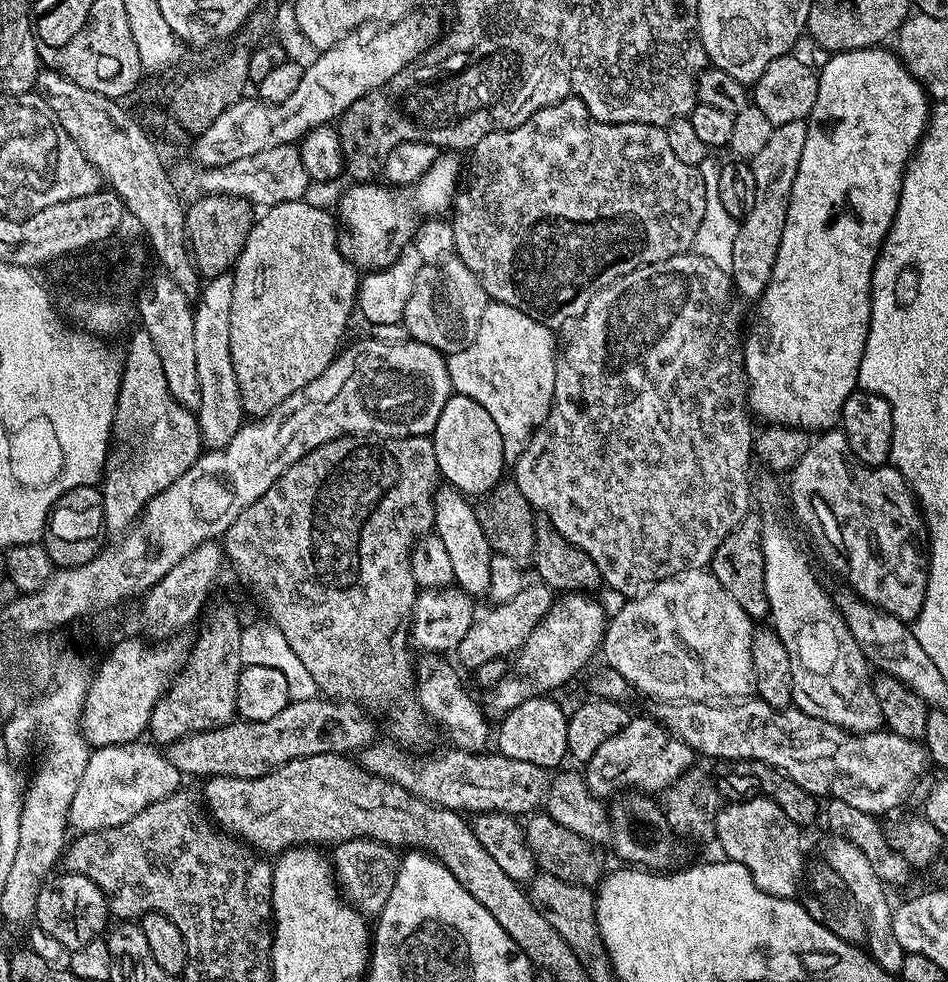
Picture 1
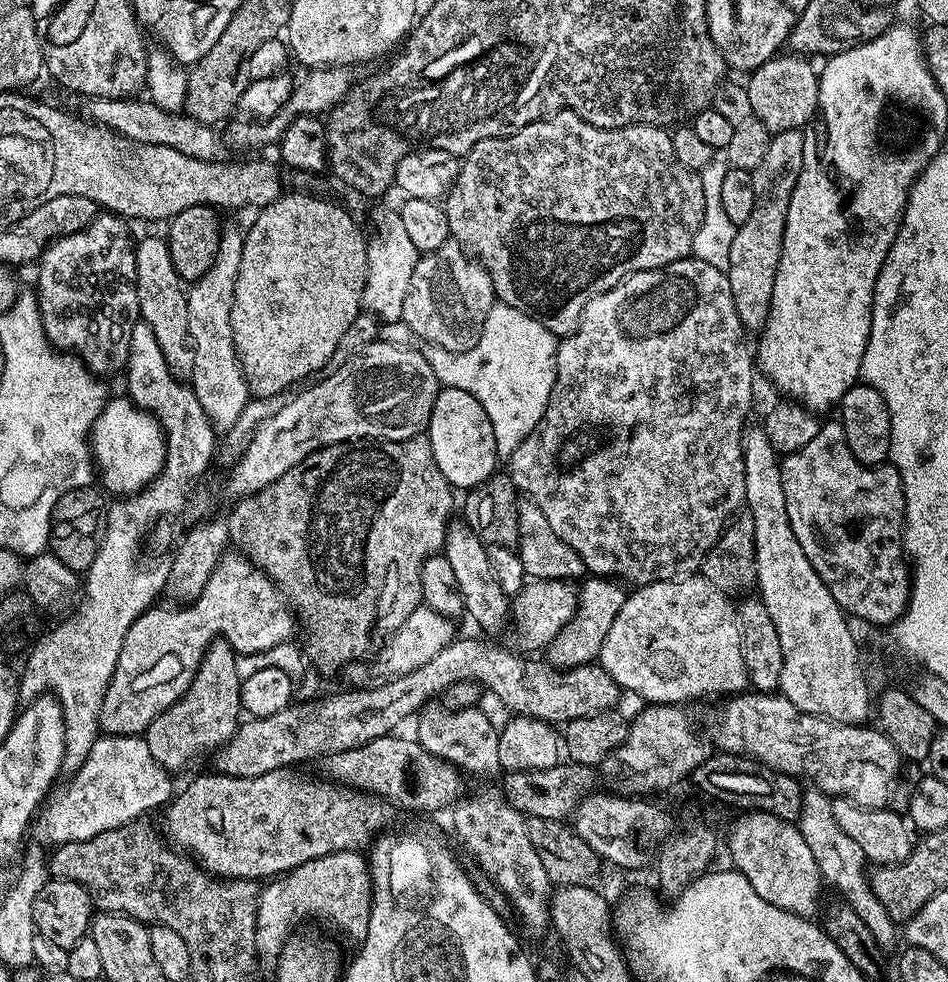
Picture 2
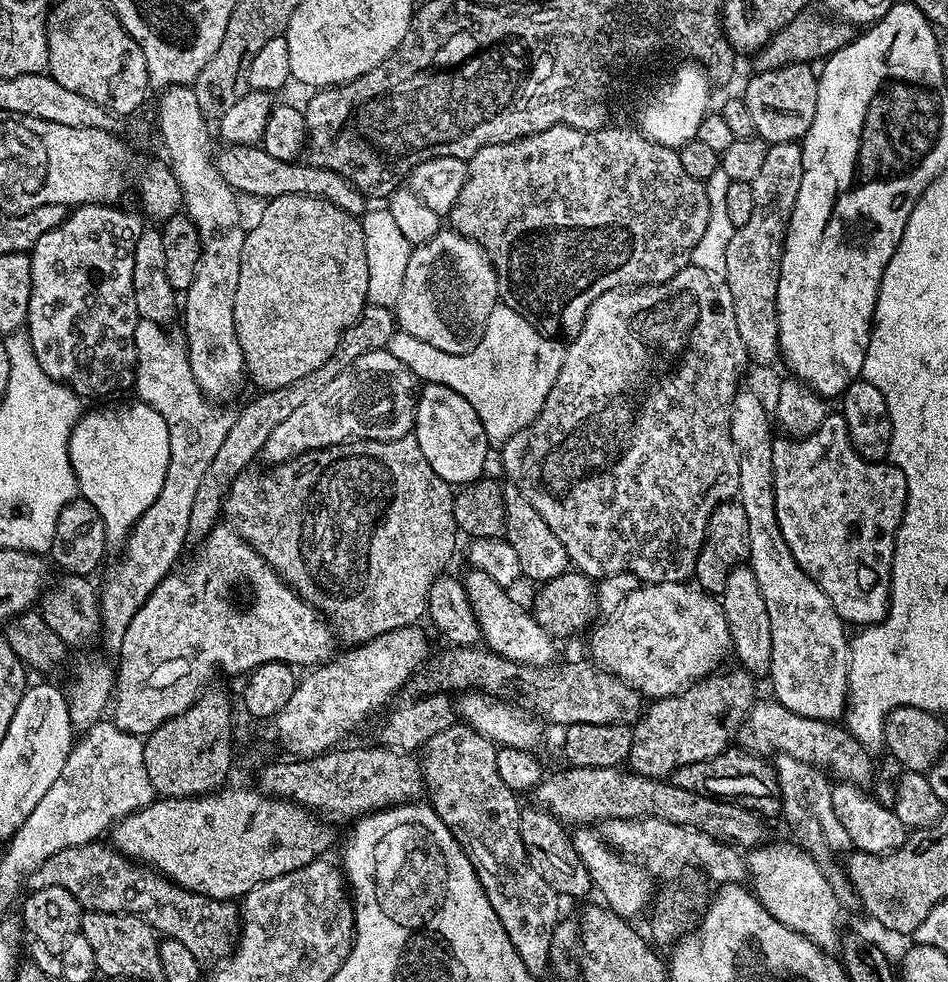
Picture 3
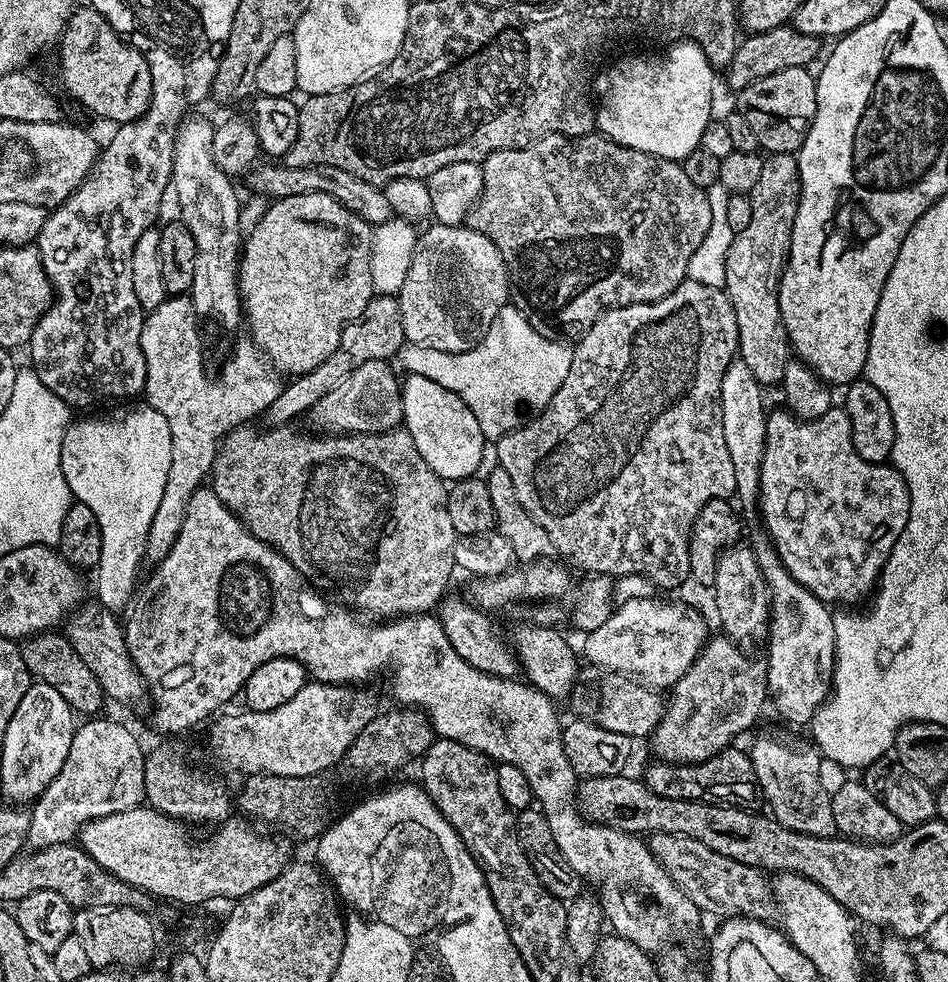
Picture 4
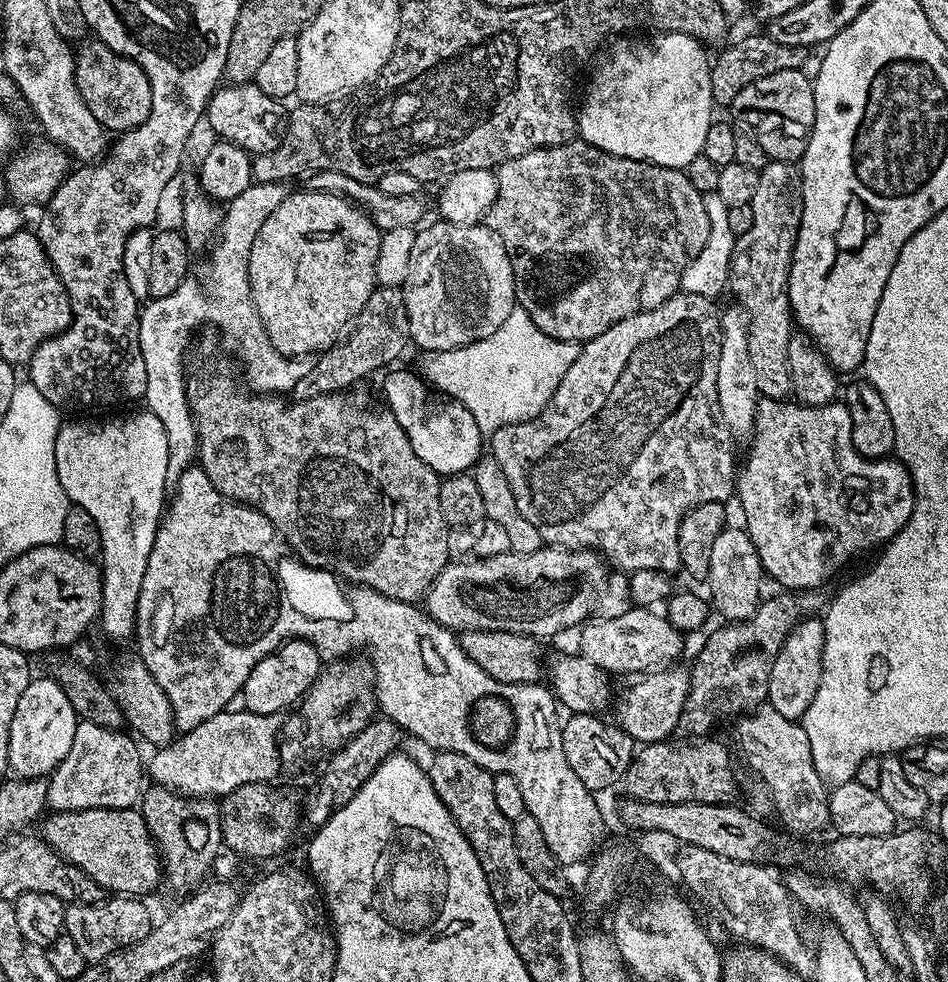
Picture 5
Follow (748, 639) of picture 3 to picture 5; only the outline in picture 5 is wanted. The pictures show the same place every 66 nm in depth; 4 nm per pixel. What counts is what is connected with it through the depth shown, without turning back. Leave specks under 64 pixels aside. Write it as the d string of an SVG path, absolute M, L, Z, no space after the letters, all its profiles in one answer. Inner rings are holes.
M726 526L714 538L714 546L710 550L710 570L706 587L710 604L725 617L728 622L749 620L756 613L756 608L762 602L760 596L760 579L765 579L766 573L756 553L756 547L743 527Z

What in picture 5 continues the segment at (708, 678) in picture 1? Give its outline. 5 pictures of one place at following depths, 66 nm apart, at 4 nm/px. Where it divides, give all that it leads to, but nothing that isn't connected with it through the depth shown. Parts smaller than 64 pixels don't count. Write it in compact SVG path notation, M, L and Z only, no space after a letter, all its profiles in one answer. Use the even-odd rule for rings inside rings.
M634 606L626 614L622 614L622 618L593 619L585 623L579 629L579 632L581 631L579 655L585 656L587 660L594 662L594 666L609 674L615 672L644 674L649 670L671 665L679 657L676 655L680 652L682 633L661 613L659 616L656 612L659 611Z

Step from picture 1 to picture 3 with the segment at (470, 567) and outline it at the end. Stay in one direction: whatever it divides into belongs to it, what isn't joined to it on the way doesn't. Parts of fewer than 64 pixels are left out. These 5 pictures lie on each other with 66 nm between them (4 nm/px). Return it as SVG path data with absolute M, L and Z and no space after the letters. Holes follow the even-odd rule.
M475 570L469 573L469 576L463 577L464 589L470 598L474 618L478 618L480 634L487 651L497 652L502 658L516 664L529 664L532 668L549 667L556 656L557 641L553 636L538 626L535 615L529 609L527 612L518 601L511 600L506 589L498 586L494 578L486 578L486 574Z

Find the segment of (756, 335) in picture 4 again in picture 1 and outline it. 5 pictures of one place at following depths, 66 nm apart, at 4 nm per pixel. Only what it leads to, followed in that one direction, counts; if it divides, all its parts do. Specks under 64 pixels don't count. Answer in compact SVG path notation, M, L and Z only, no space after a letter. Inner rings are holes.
M802 120L777 124L767 139L766 146L750 160L756 187L754 206L750 206L750 210L739 221L738 238L734 238L734 266L730 273L737 293L745 301L759 301L770 282L774 258L778 258L778 246L782 242L782 230L786 226L786 214L790 206L794 178L798 174L798 162L802 162L802 149L806 146L807 133L808 125Z

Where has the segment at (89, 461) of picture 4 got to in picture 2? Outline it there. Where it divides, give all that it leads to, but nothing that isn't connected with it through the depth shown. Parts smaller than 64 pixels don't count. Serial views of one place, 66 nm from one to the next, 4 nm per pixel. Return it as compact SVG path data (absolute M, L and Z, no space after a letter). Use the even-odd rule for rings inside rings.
M127 398L109 399L98 414L90 433L90 456L94 461L98 480L101 480L112 492L124 492L120 494L135 494L140 489L148 487L152 479L164 469L167 449L168 445L160 421L152 413L136 407ZM132 416L144 423L144 428L148 431L148 444L143 444L140 440L132 444Z

